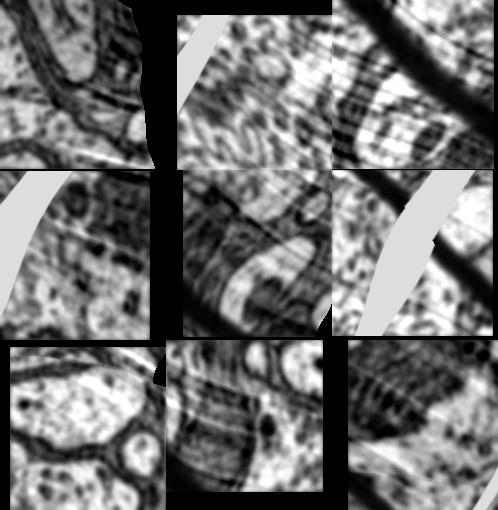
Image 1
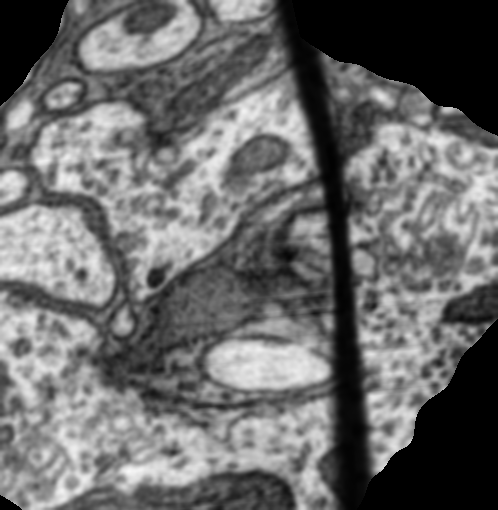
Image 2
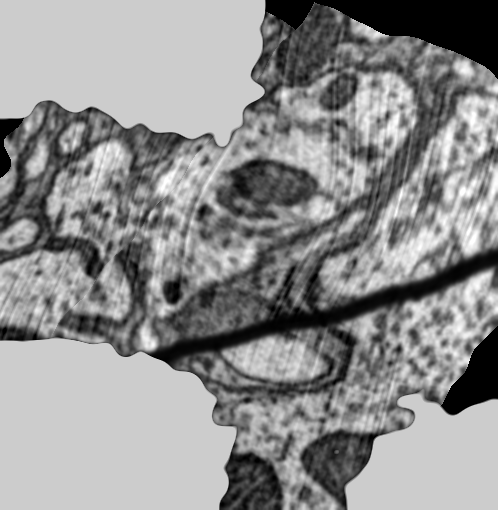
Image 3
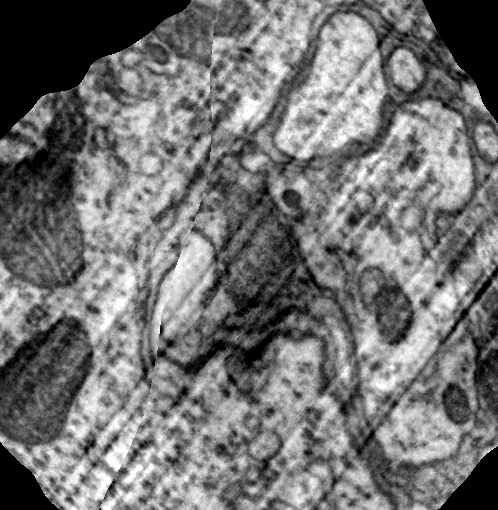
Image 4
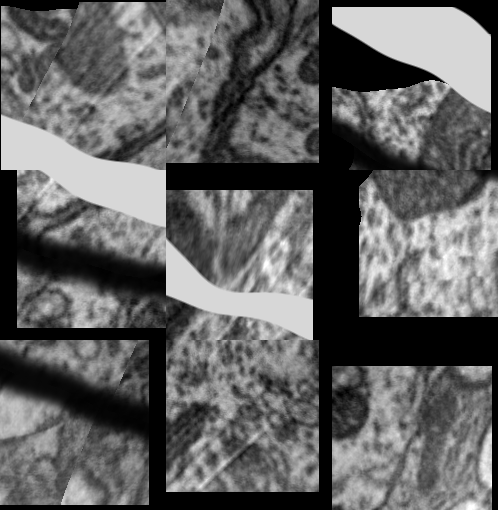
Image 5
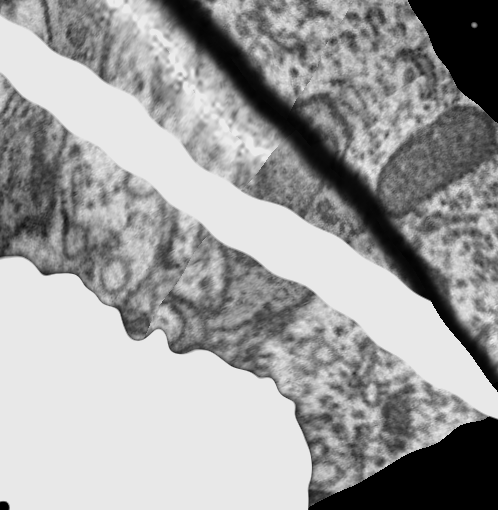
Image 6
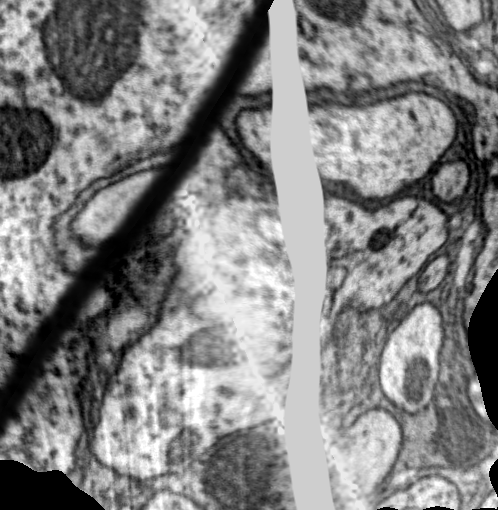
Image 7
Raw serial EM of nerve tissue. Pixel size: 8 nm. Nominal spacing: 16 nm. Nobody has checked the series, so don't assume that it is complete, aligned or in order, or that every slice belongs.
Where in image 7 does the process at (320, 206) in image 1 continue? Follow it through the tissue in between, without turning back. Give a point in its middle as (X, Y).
(435, 273)

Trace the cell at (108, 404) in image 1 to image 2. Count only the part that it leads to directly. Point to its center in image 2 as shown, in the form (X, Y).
(50, 247)

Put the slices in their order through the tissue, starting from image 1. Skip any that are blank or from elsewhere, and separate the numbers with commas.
1, 2, 3, 4, 5, 6, 7

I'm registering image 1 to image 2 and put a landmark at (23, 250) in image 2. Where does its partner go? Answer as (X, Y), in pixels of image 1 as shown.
(88, 400)

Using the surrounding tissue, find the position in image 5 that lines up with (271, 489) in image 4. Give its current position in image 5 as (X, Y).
(281, 441)

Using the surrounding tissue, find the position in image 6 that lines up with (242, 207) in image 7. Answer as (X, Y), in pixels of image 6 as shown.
(138, 274)

